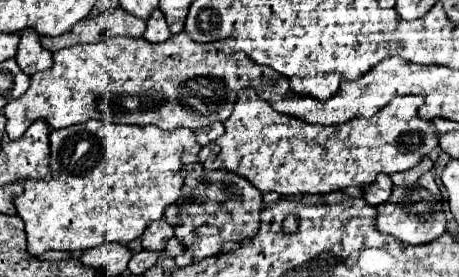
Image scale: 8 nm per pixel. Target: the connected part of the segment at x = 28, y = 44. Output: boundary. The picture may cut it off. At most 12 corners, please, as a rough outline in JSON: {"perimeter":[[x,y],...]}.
{"perimeter":[[36,30],[20,34],[16,62],[32,76],[52,66]]}

